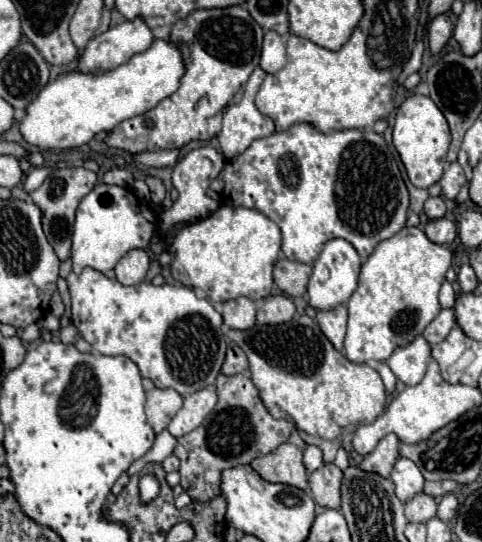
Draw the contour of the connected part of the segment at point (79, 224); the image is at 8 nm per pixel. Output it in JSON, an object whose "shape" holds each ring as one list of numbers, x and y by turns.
{"shape":[[96,184,80,202,76,210,76,224,72,234,72,264,74,272,80,274,86,266,108,272,116,262,134,248,148,248,150,238,154,236,158,218,154,210,142,204,130,188]]}

